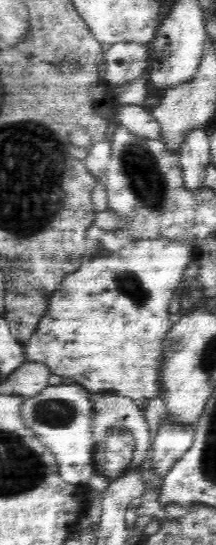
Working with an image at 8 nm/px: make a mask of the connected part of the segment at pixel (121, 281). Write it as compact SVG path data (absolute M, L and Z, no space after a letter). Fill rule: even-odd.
M161 237L160 239L140 239L140 241L126 242L124 247L106 257L95 257L91 256L91 254L85 256L81 260L79 269L74 271L74 273L68 274L68 277L65 277L64 281L62 281L60 288L48 299L48 309L43 314L42 321L39 321L40 325L37 325L38 329L36 329L36 333L31 335L30 339L24 345L26 362L43 363L48 366L48 369L54 375L74 379L74 383L85 387L85 390L90 394L108 392L108 394L129 397L136 402L138 408L144 410L144 403L148 399L158 397L162 393L159 382L159 369L163 360L162 344L172 326L172 322L170 321L171 313L168 312L168 306L170 305L170 299L176 295L176 289L179 289L180 283L183 281L184 271L186 271L188 263L196 256L194 247L189 245L187 241L173 243L173 241L167 241L167 239L161 239Z

